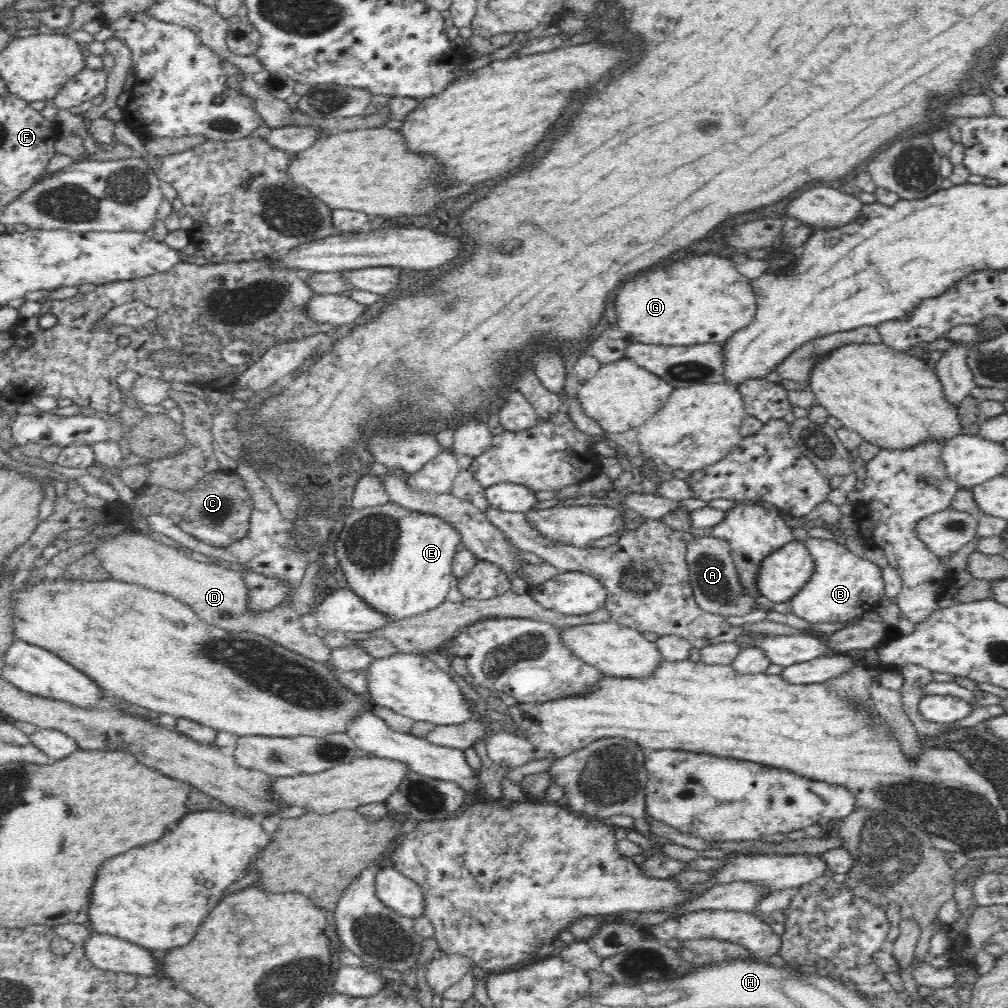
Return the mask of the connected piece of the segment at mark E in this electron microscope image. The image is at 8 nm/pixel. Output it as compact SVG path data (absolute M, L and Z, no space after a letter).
M390 500L381 505L361 508L346 518L348 520L338 534L334 550L348 580L348 589L352 589L366 605L384 613L386 617L398 620L427 613L445 601L455 581L452 564L454 554L463 544L458 529L438 516L420 514Z

